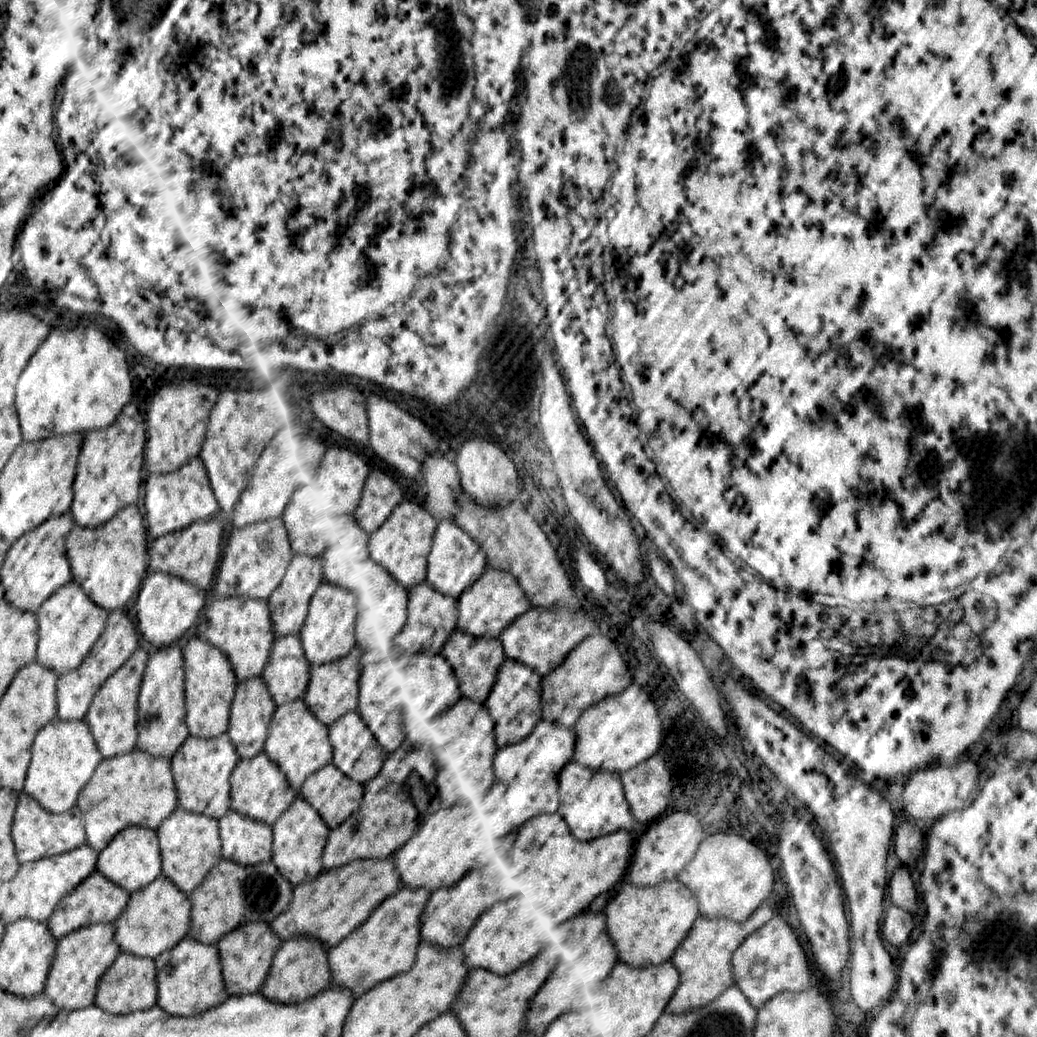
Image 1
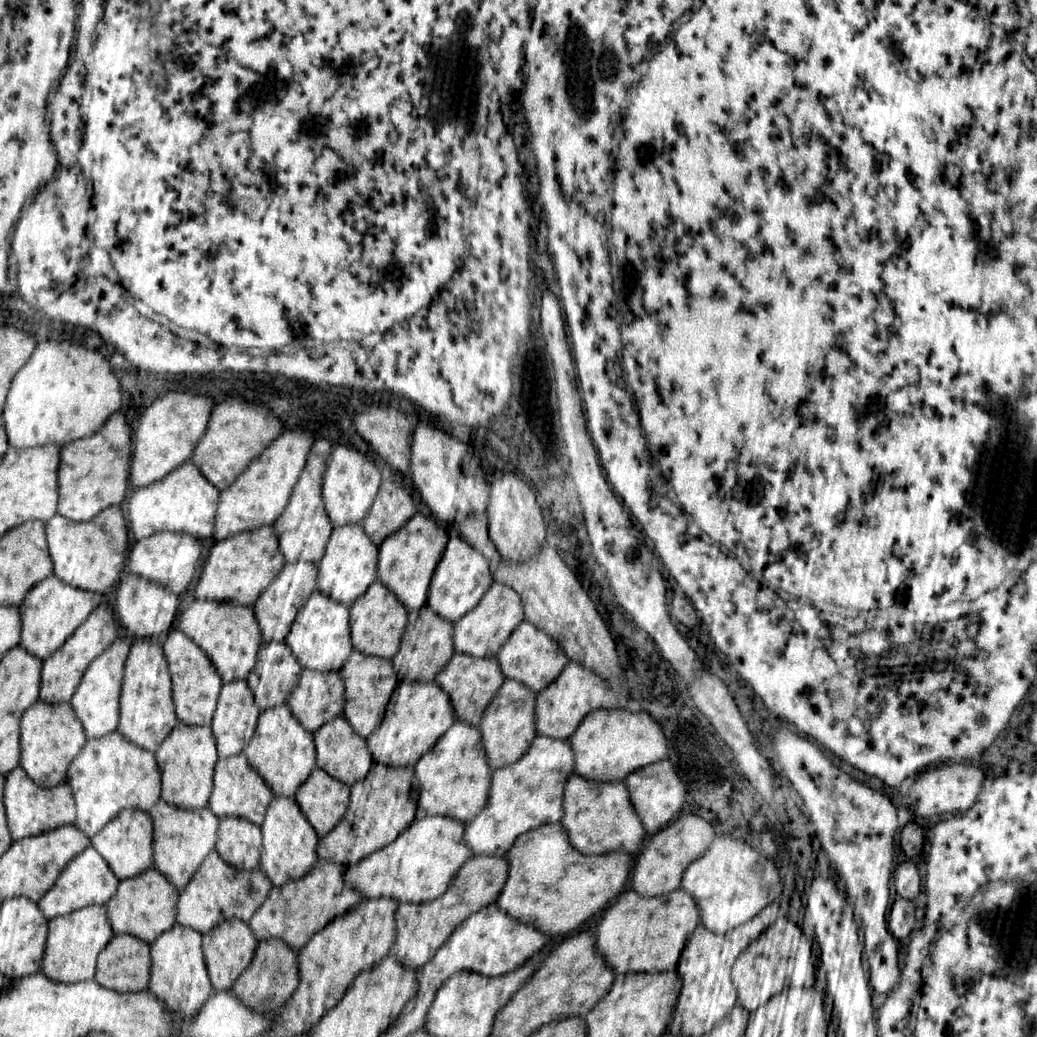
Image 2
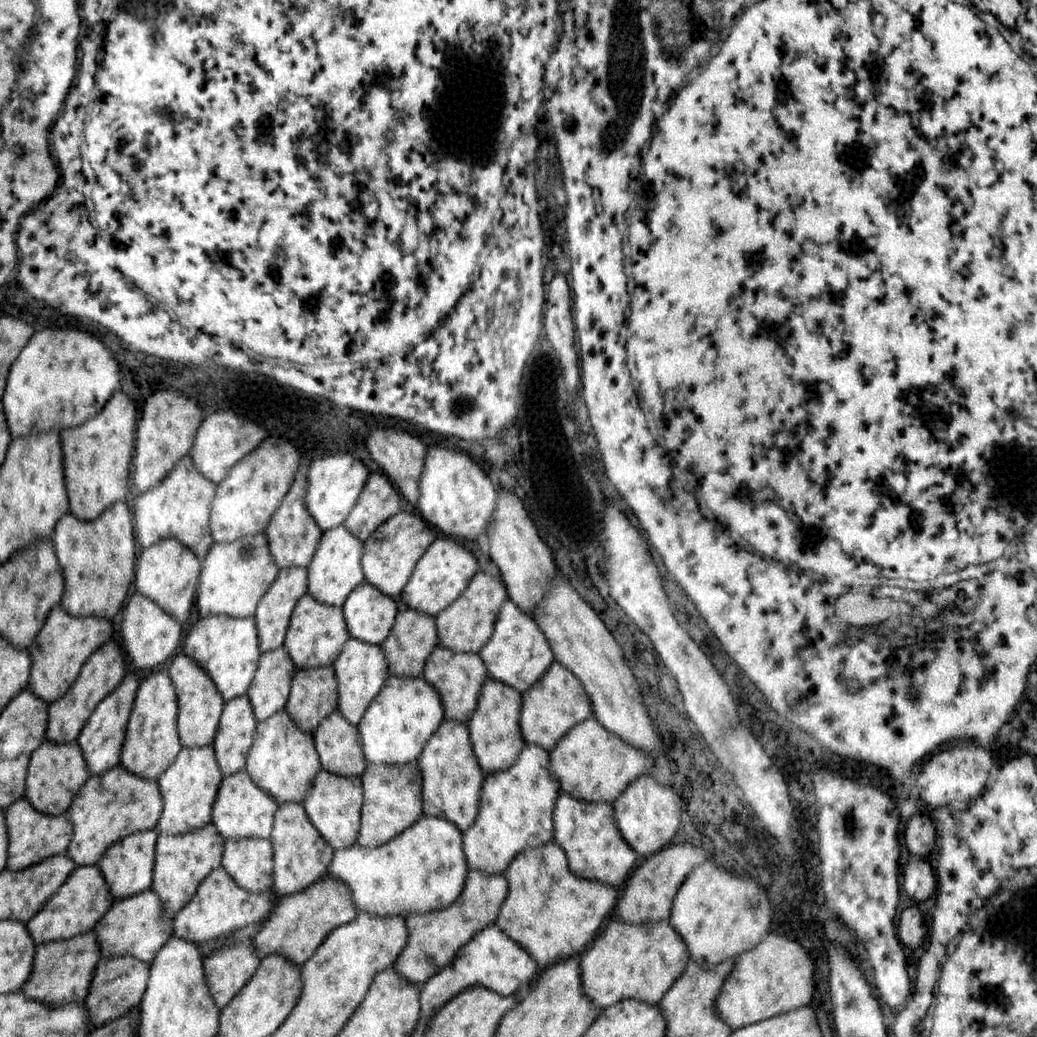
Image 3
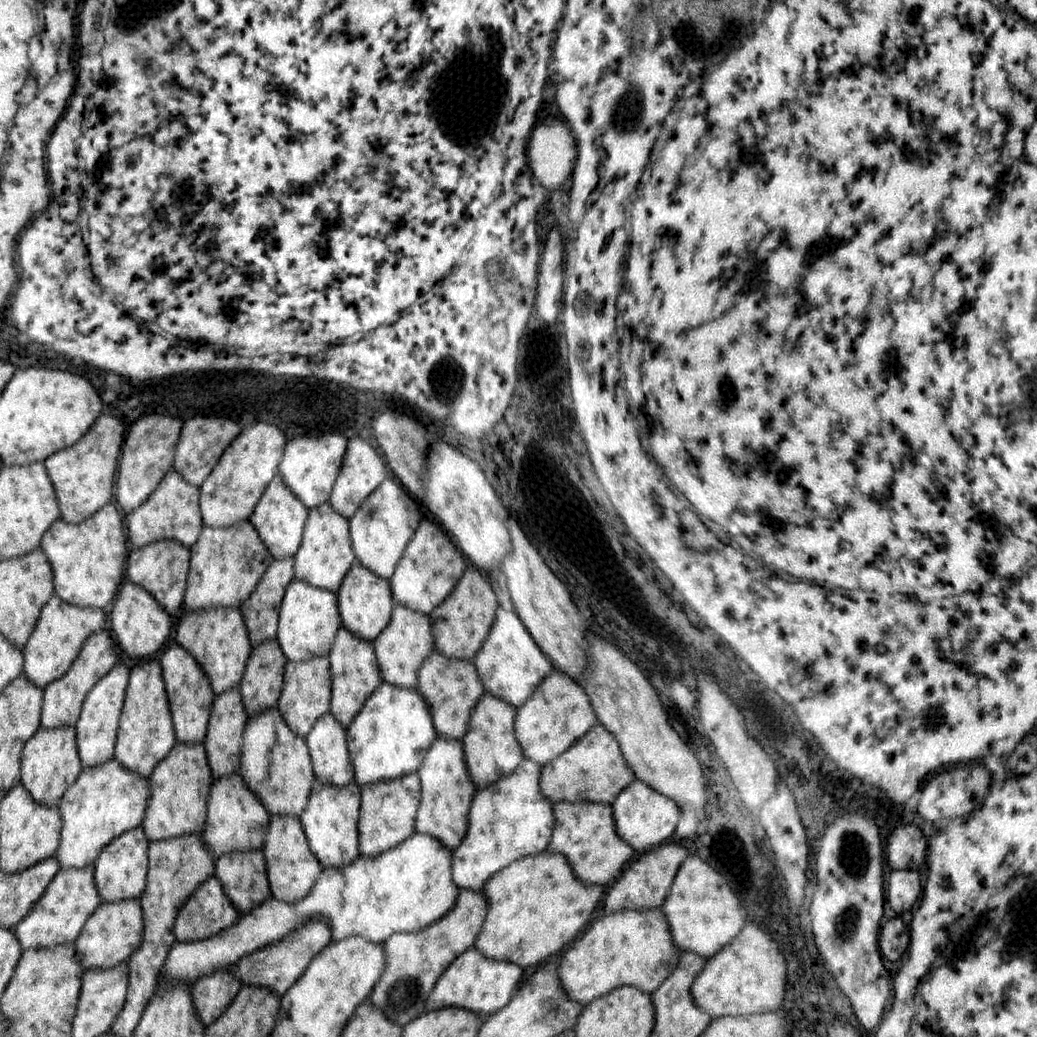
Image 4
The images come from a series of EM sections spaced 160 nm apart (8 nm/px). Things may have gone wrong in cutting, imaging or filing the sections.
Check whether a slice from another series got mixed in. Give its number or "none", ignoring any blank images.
none

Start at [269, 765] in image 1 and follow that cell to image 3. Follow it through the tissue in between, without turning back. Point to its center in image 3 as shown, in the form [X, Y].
[244, 811]

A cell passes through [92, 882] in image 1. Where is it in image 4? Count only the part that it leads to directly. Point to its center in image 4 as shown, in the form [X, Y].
[71, 899]

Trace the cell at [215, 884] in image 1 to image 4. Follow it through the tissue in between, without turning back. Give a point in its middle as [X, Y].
[211, 910]

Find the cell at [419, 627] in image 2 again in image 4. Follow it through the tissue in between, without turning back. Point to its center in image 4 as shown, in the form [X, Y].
[400, 651]

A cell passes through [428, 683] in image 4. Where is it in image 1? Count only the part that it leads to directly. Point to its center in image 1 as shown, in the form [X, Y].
[476, 662]

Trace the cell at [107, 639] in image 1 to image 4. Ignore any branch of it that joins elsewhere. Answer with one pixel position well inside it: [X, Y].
[64, 698]

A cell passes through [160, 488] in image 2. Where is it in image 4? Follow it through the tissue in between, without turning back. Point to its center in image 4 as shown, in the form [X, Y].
[174, 514]

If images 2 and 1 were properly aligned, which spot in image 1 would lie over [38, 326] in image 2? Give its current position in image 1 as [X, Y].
[47, 323]

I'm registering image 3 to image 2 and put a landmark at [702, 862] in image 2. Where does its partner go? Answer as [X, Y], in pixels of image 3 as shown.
[700, 880]

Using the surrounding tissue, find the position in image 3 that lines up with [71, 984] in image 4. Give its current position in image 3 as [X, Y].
[74, 989]

